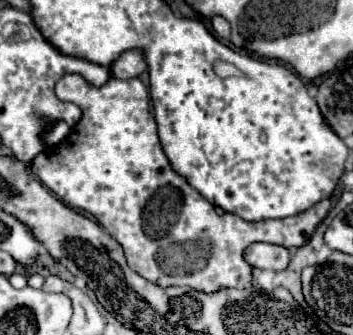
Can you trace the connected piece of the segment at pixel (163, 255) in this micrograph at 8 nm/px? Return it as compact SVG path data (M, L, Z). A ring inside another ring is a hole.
M132 48L112 62L110 72L114 78L100 88L90 86L80 74L64 74L56 84L56 96L78 104L84 116L66 140L40 152L32 160L30 170L68 206L92 214L124 248L128 266L160 288L190 286L206 294L224 288L248 288L252 284L252 266L244 260L246 246L256 240L266 240L286 248L304 246L318 222L328 214L330 198L320 200L296 216L280 220L246 222L230 212L218 216L214 206L192 188L184 176L172 170L158 140L148 90L138 78L134 78L144 70L144 52ZM198 240L208 244L190 250L192 244L186 242Z

